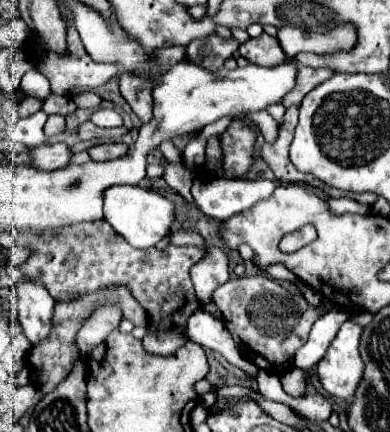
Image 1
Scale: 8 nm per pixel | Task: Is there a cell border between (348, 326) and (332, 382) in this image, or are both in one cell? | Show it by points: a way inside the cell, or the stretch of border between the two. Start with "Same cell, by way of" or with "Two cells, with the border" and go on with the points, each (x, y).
Same cell, by way of (338, 372)

